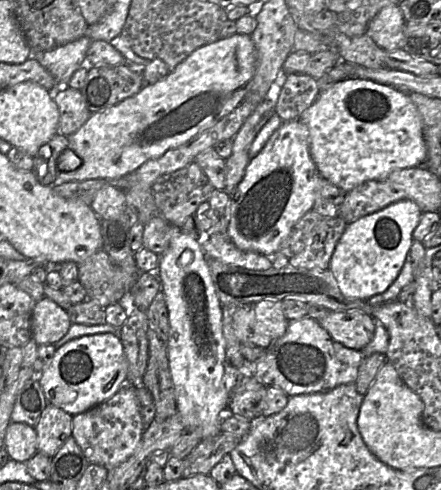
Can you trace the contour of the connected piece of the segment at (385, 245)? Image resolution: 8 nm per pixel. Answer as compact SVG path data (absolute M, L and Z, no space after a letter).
M401 200L347 225L329 265L343 296L368 300L387 290L404 266L414 241L413 231L421 214L416 203Z

